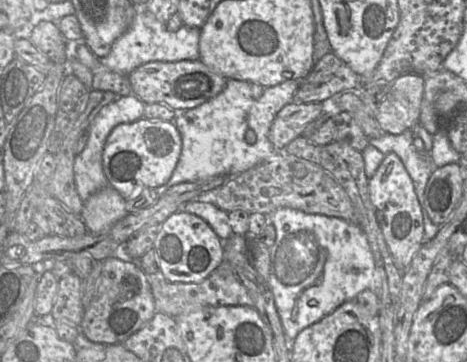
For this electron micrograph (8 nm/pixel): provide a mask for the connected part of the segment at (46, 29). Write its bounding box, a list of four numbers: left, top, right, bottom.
[29,21,66,63]

